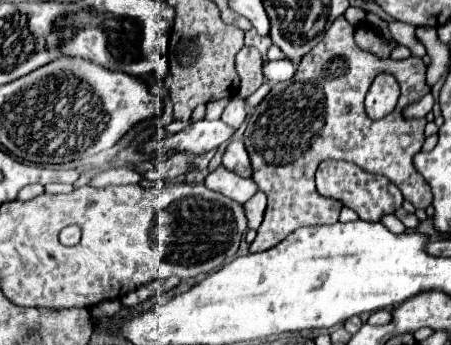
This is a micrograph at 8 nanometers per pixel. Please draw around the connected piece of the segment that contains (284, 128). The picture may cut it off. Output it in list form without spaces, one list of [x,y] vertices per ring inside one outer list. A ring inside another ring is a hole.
[[[343,16],[331,24],[321,44],[305,54],[295,76],[289,82],[275,84],[249,118],[243,142],[255,166],[253,180],[267,196],[265,218],[257,230],[257,238],[249,246],[251,252],[273,248],[301,226],[323,226],[339,220],[341,202],[325,202],[315,190],[315,170],[327,158],[349,160],[367,172],[387,176],[415,208],[427,208],[431,204],[431,188],[413,166],[413,156],[425,142],[423,128],[427,120],[407,120],[403,116],[405,106],[429,94],[425,68],[423,60],[415,56],[391,60],[361,50],[353,40],[353,26]],[[381,72],[397,72],[401,98],[393,114],[381,120],[369,120],[363,108],[367,88],[371,86],[367,78]],[[295,170],[303,170],[303,174],[297,178]]]

